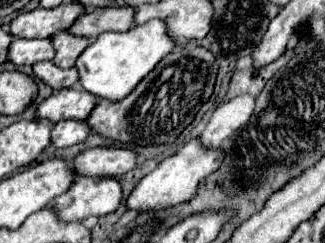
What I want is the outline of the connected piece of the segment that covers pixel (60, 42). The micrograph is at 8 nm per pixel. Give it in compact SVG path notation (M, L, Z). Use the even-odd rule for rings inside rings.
M63 30L53 36L53 44L57 50L53 62L59 68L71 68L75 64L75 60L79 58L79 54L91 44L91 40L85 36L73 36L67 30Z

